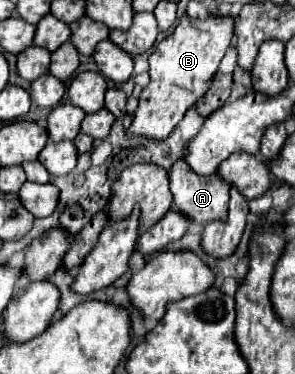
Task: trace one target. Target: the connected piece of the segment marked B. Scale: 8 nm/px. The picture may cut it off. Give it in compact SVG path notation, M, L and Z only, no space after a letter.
M184 17L174 33L156 45L156 53L150 55L150 83L142 89L134 121L128 129L130 137L148 137L164 141L174 127L182 121L184 113L204 97L208 83L216 75L216 69L232 41L234 19L208 17L206 21Z

